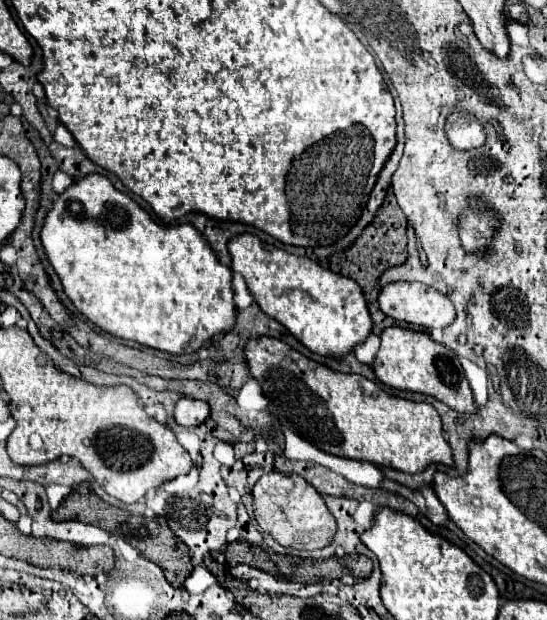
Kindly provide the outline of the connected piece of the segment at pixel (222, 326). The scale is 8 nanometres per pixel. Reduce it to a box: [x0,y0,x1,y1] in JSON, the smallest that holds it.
[41,175,237,355]

